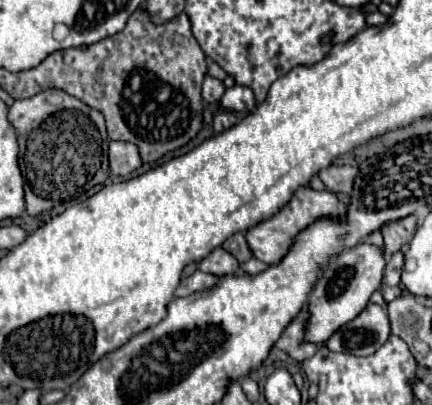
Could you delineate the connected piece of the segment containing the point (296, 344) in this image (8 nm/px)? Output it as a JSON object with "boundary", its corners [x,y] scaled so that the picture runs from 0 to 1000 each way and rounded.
{"boundary":[[[699,768],[681,793],[676,802],[653,822],[653,832],[644,837],[639,857],[648,857],[653,867],[662,867],[671,881],[681,881],[685,891],[704,891],[713,881],[722,881],[736,862],[736,852],[722,852],[722,847],[708,847],[699,852],[699,827],[704,827],[704,798],[708,798],[708,768]]]}

